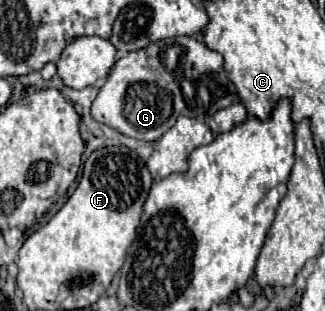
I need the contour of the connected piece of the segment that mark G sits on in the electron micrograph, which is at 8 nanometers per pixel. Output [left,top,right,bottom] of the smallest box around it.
[91,35,239,143]

